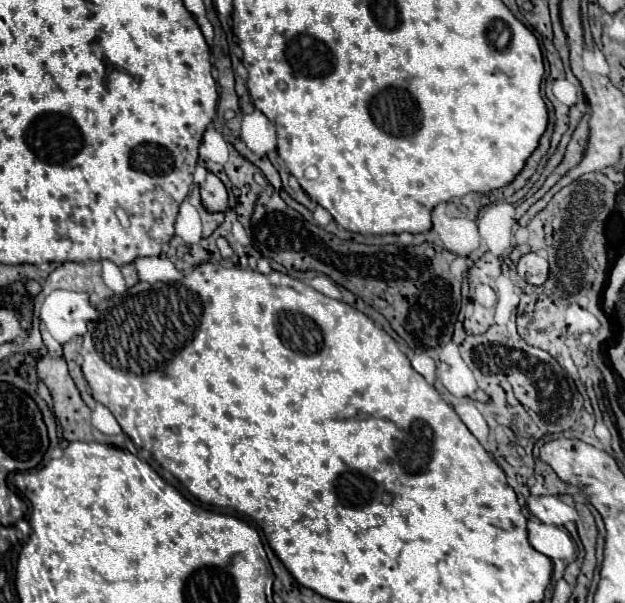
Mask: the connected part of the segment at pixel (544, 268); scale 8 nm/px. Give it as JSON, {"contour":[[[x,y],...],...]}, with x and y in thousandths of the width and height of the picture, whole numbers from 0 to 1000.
{"contour":[[[848,418],[848,421],[842,421],[842,425],[835,425],[829,431],[829,454],[842,468],[848,468],[854,474],[864,474],[877,461],[877,431],[870,425],[864,425],[864,421]]]}

